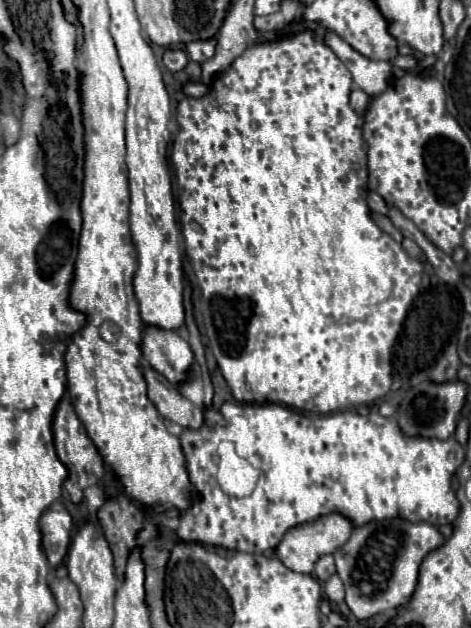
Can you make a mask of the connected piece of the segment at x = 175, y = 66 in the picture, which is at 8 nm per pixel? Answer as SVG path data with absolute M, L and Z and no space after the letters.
M169 48L169 50L165 50L165 54L163 54L163 64L165 64L165 68L171 70L171 72L177 72L177 70L185 68L187 60L189 60L189 58L187 58L187 54L185 54L181 48Z

